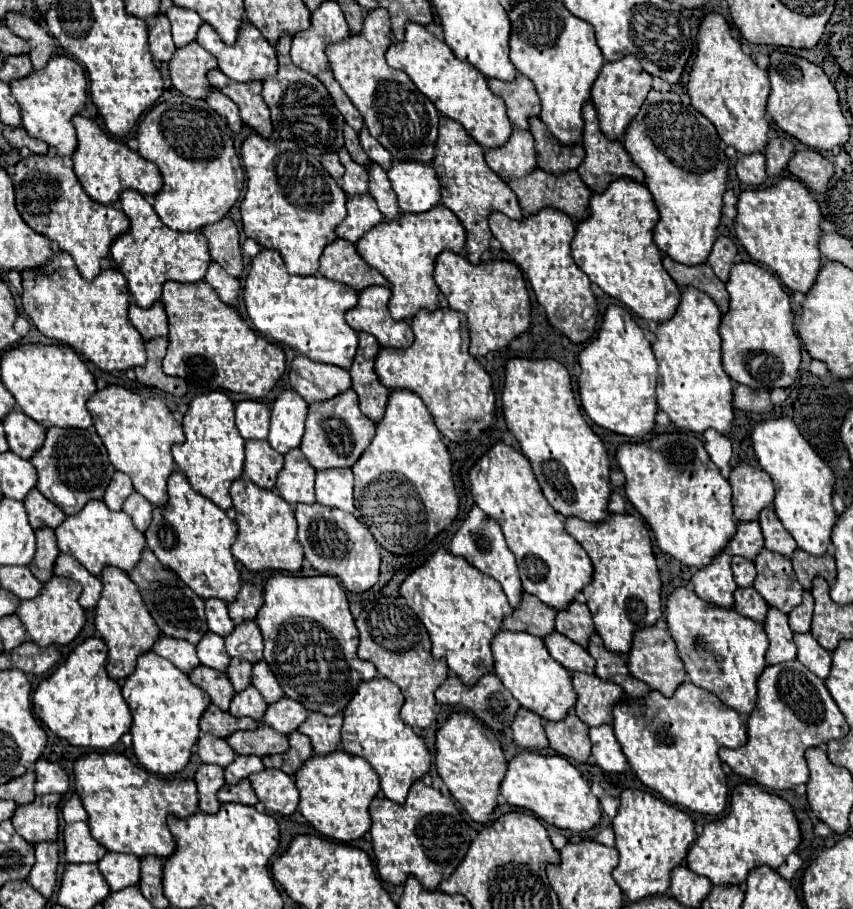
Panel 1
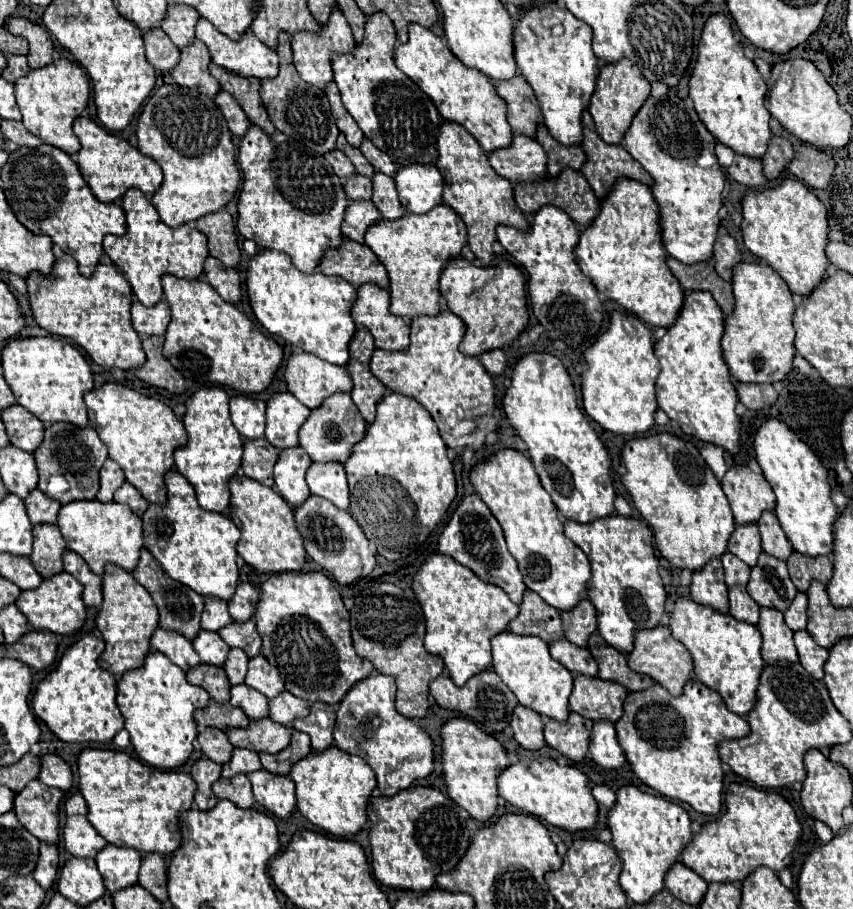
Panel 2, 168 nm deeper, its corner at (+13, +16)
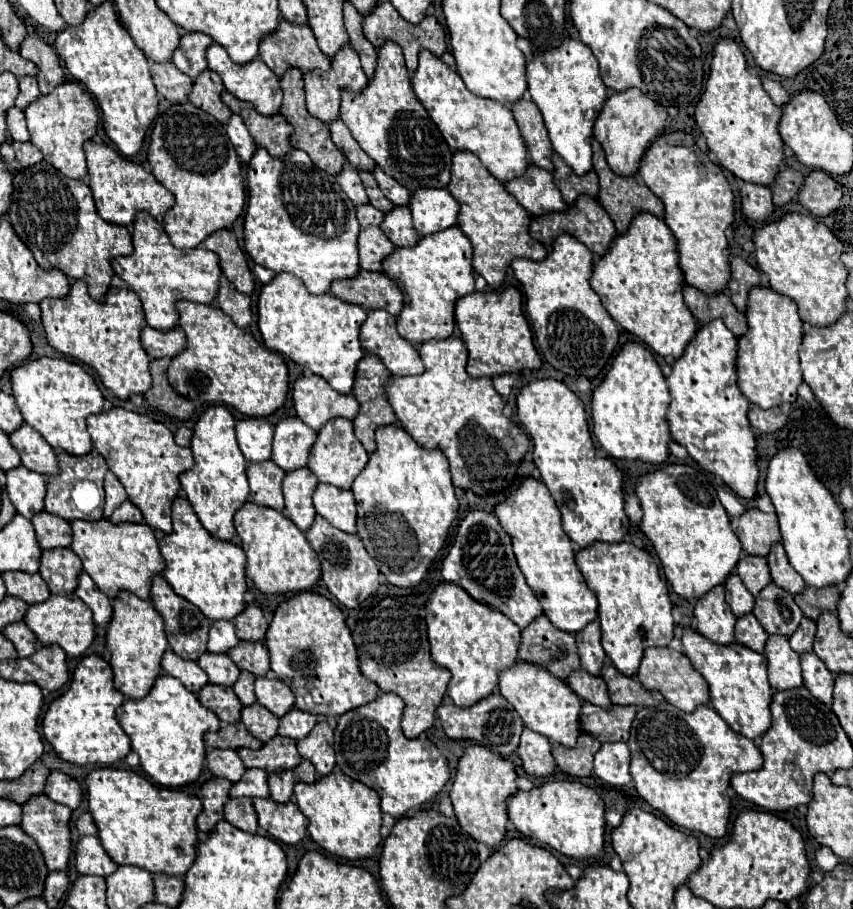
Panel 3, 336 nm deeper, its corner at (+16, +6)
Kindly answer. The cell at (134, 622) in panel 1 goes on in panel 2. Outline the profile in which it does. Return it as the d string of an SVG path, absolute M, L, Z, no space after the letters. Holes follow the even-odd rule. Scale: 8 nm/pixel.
M109 564L103 574L103 606L97 614L97 628L105 640L105 652L99 658L99 666L117 678L129 670L141 668L147 654L151 652L151 636L159 626L159 616L151 594L133 580L133 574L119 566Z

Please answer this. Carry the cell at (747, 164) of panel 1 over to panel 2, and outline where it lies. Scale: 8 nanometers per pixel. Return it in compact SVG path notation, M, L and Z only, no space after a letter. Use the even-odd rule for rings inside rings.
M737 154L735 162L729 166L727 172L735 182L739 182L747 188L753 188L753 190L763 188L767 184L767 178L763 174L763 166L755 158L747 158L747 156Z

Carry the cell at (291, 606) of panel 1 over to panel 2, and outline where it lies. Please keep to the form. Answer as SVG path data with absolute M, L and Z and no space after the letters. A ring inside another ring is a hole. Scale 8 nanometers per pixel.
M323 572L271 574L263 584L255 620L263 638L263 656L279 668L285 690L297 698L339 704L357 682L375 670L371 662L355 654L349 612Z

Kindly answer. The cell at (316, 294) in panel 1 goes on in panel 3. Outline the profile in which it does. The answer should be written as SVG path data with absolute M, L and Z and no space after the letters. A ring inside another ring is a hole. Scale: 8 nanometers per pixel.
M276 274L262 286L258 298L258 328L266 348L288 356L312 374L326 378L342 394L352 390L356 362L364 356L358 342L358 332L364 320L364 308L344 302L330 292L314 296L306 290L300 278L292 274Z

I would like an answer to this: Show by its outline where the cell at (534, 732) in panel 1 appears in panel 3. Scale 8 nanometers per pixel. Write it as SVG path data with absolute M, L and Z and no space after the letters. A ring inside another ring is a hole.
M524 728L522 736L520 736L518 754L520 754L520 760L524 764L526 774L550 776L554 772L554 766L556 766L550 750L552 750L552 746L550 746L548 738L544 738L542 734L536 734L530 728Z

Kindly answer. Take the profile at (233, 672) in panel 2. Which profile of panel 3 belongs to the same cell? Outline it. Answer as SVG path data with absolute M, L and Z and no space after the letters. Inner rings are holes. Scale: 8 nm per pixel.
M240 670L240 678L236 680L236 686L232 686L232 690L236 692L236 696L240 698L240 702L244 704L244 706L248 706L248 704L254 704L256 702L256 696L254 696L254 688L252 688L252 684L254 684L254 674L250 674L248 670Z

